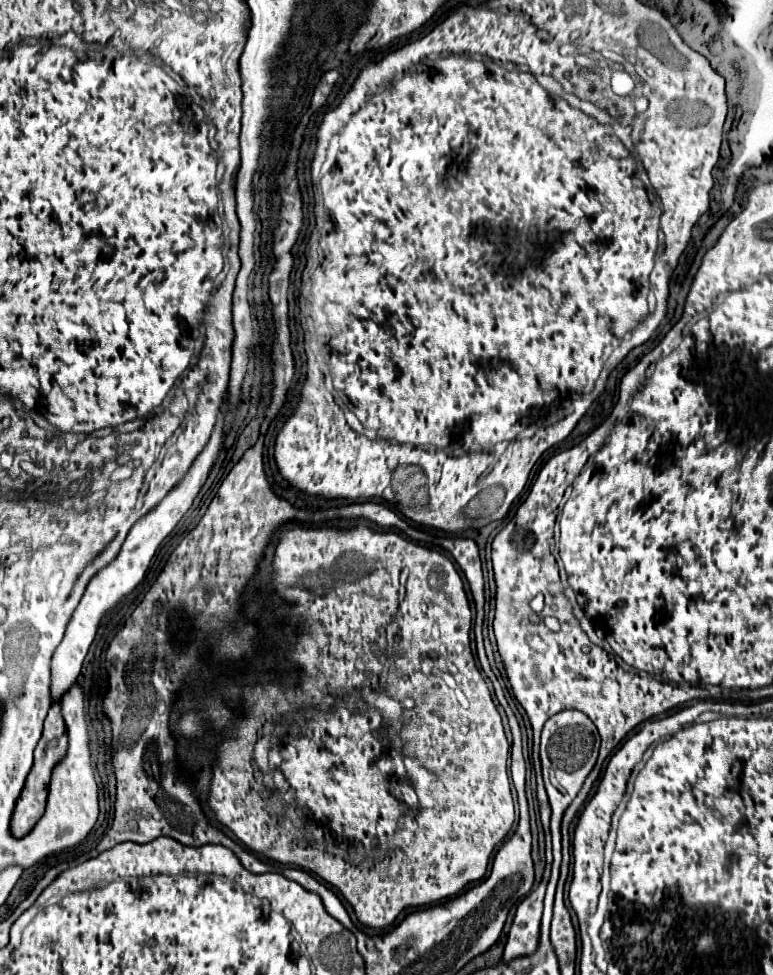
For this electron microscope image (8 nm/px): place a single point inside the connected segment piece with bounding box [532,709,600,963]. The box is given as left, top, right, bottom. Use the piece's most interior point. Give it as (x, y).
(570, 742)

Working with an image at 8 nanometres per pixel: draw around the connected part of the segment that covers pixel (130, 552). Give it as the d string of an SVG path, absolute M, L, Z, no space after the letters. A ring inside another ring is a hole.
M222 405L222 413L218 417L216 423L216 431L212 433L208 445L204 447L204 451L198 455L196 463L192 465L192 471L184 477L184 483L180 483L180 487L176 491L172 491L172 495L168 495L168 499L164 499L164 503L160 503L160 507L156 507L156 511L152 511L152 515L146 515L144 519L140 519L140 523L136 523L132 527L132 531L128 533L120 555L106 567L102 569L86 587L84 597L80 601L80 605L76 607L74 615L72 615L72 623L68 623L68 631L62 639L62 643L58 645L54 657L52 657L52 699L60 699L68 687L72 687L72 683L76 683L76 677L80 675L80 667L82 661L96 637L96 631L100 627L100 621L104 615L108 615L128 593L132 593L132 589L144 579L144 573L158 549L158 545L164 541L164 537L176 527L176 523L182 519L182 515L190 509L194 497L198 495L198 491L202 489L212 463L216 461L216 455L222 447L222 439L220 439L220 419L224 419L224 405Z

